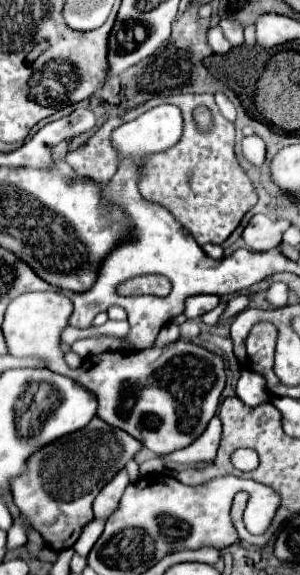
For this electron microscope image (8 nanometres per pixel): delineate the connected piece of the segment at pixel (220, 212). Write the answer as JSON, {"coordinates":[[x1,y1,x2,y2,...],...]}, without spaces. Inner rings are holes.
{"coordinates":[[178,94,178,96,162,98,162,102,164,104,176,104,180,108,180,112,184,116,184,134,182,134,182,140,176,146,164,150,160,154,154,154,150,158,148,178,140,180,140,194,148,202,154,202,154,204,160,204,162,208,166,208,194,236,194,240,200,246,204,246,206,242,222,244,236,230,236,226,240,224,244,214,258,202,256,188,254,188,252,180,248,178,248,174,244,172,244,168,240,166,240,162,234,154,234,122,228,122,220,114,212,94],[200,104,214,110,214,128,208,134,200,134,198,128,194,126,194,120,192,120,192,112]]}

